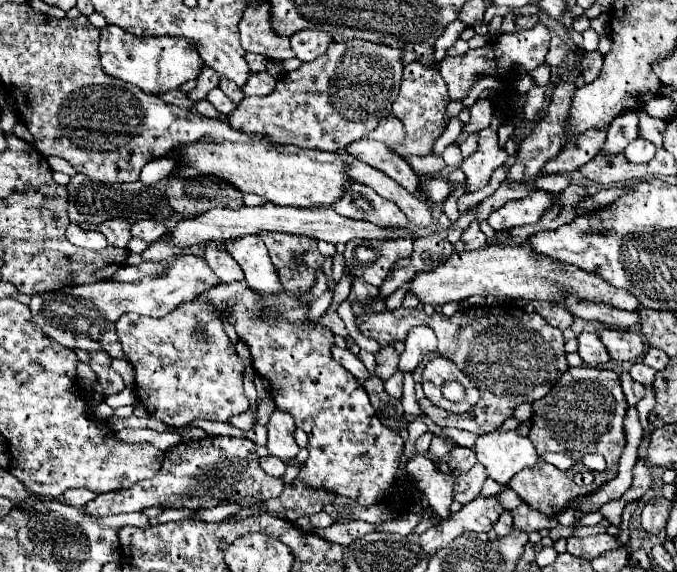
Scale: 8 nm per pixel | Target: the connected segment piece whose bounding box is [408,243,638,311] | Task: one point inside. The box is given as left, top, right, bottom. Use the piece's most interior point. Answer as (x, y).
(504, 270)

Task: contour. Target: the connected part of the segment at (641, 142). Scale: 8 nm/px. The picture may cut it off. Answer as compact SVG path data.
M636 139L636 141L632 141L626 149L624 149L624 157L628 159L628 161L634 161L634 163L648 163L652 157L654 157L654 153L656 153L656 147L650 143L650 141L646 141L646 139Z

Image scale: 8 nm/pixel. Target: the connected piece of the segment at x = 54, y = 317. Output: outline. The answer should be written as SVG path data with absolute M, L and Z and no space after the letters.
M184 255L174 265L168 267L162 277L144 277L144 281L118 283L118 281L100 281L94 285L72 285L56 291L34 295L30 301L30 311L34 323L56 343L68 349L84 351L104 351L110 357L124 357L122 345L116 337L116 321L124 313L140 313L150 317L164 317L180 303L194 299L198 293L210 289L218 283L218 277L208 267L204 257Z

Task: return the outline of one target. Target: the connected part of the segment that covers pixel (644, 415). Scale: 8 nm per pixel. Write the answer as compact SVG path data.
M646 385L646 395L644 399L636 405L638 413L640 413L640 421L642 421L642 427L644 427L644 437L650 433L650 423L648 423L648 413L652 411L654 407L654 385Z

